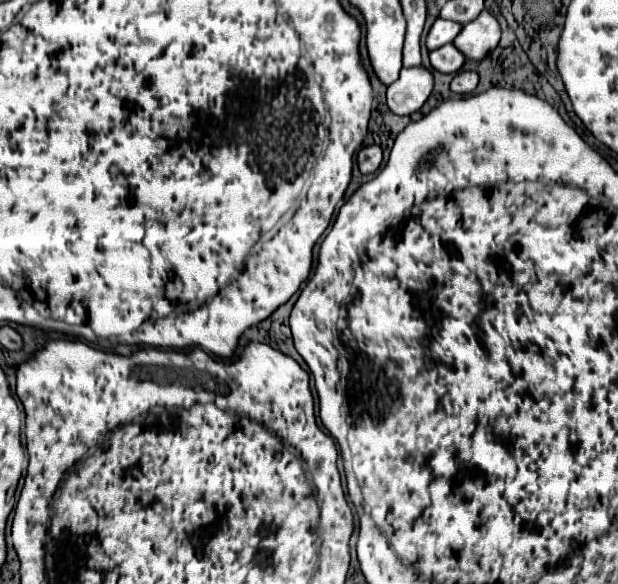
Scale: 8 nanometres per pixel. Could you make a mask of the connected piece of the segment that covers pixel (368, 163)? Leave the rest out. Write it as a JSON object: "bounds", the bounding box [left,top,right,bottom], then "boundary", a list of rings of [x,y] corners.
{"bounds":[356,146,382,174],"boundary":[[[366,146],[358,152],[356,160],[358,160],[358,168],[362,174],[372,174],[382,164],[382,148],[380,146]]]}

